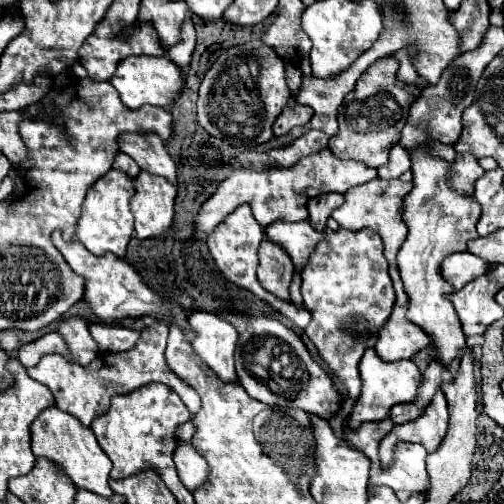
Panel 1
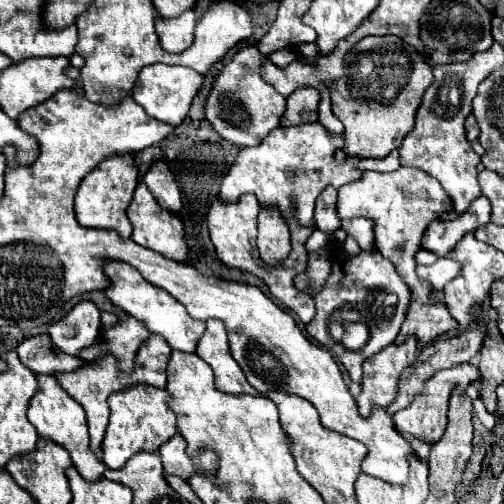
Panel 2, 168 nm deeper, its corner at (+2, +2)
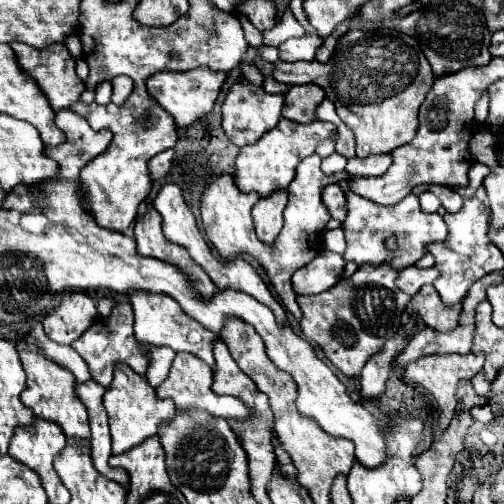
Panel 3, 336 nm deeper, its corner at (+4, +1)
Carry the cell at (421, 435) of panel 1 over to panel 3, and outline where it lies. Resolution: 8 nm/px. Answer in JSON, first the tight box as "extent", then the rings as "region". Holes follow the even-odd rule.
{"extent":[403,354,485,428],"region":[[[445,354],[445,356],[425,356],[425,358],[419,358],[417,362],[411,362],[407,368],[405,368],[405,374],[403,374],[403,380],[411,380],[419,386],[425,388],[425,392],[437,402],[437,412],[439,412],[439,426],[441,428],[447,428],[447,424],[451,422],[453,414],[455,414],[455,406],[457,406],[457,400],[455,400],[455,390],[457,390],[457,384],[459,380],[469,380],[473,378],[481,368],[483,368],[483,360],[485,360],[485,354]]]}

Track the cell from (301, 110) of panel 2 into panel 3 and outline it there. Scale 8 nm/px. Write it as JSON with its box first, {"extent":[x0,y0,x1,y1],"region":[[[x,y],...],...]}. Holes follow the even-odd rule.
{"extent":[283,84,325,122],"region":[[[301,84],[301,86],[289,86],[283,106],[283,116],[295,122],[313,122],[315,120],[315,108],[325,98],[323,88],[317,84]]]}

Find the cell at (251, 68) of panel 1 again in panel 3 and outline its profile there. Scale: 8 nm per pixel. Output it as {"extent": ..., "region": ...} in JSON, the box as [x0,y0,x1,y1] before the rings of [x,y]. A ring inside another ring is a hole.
{"extent":[223,82,285,148],"region":[[[237,82],[223,102],[223,130],[239,148],[255,144],[265,132],[269,132],[277,126],[284,100],[285,96],[281,94],[267,94],[262,88],[257,88],[249,82],[245,82],[245,84]]]}

